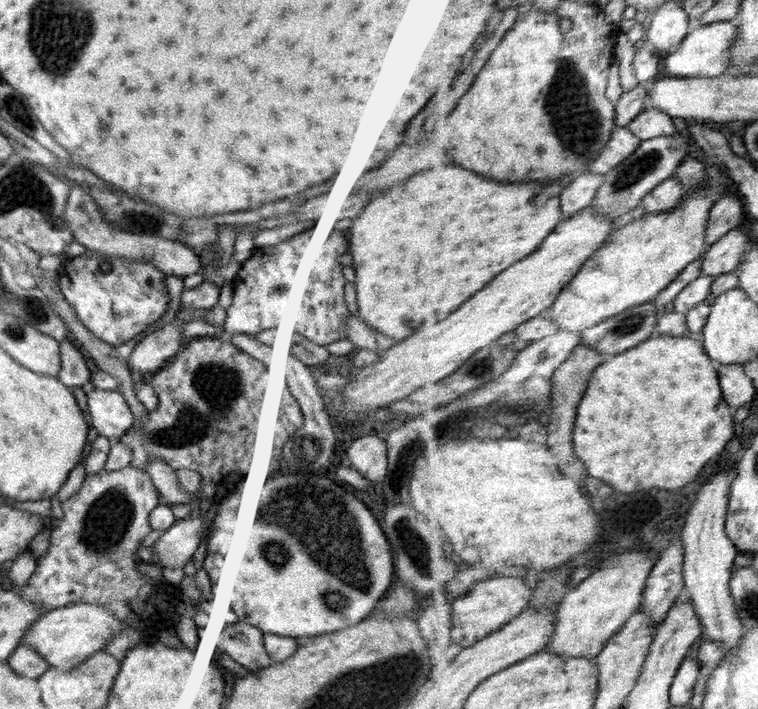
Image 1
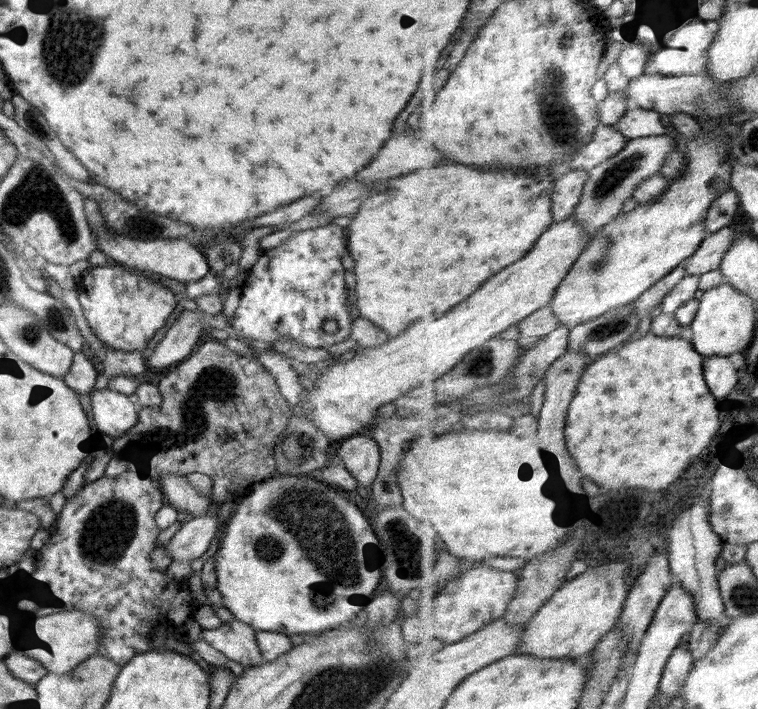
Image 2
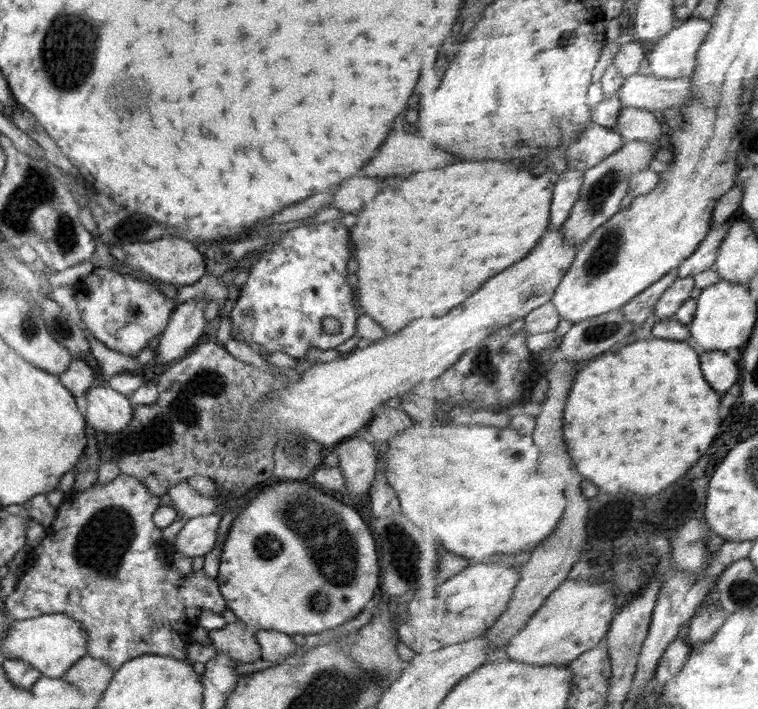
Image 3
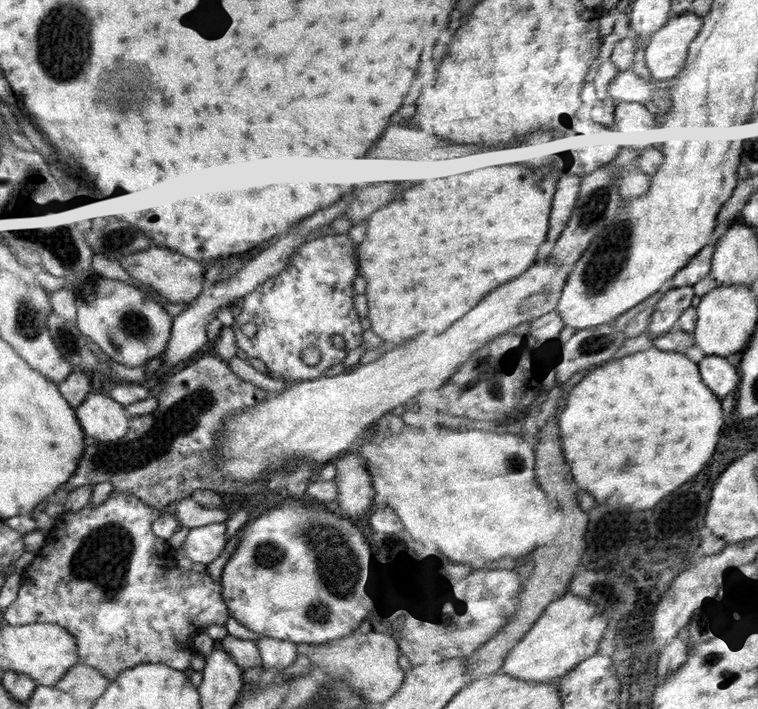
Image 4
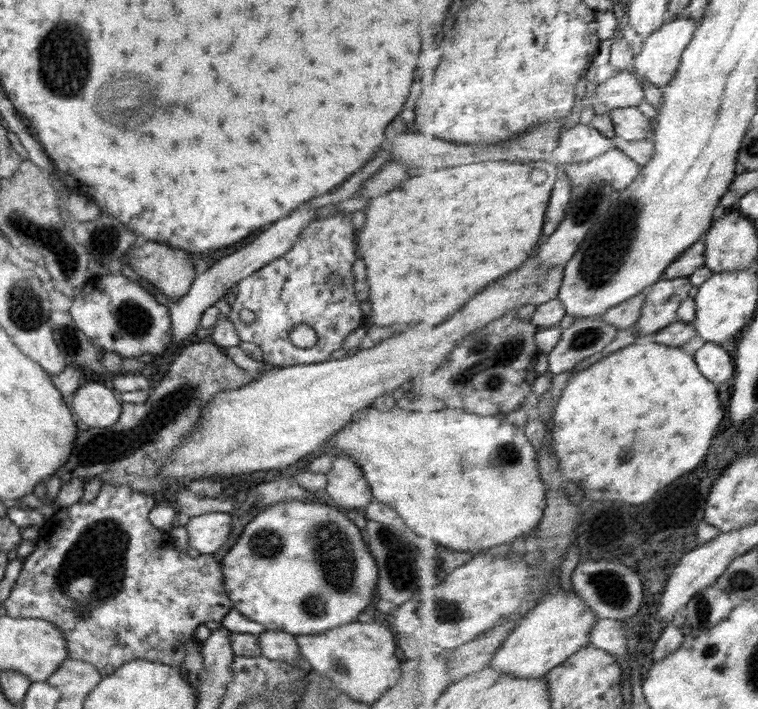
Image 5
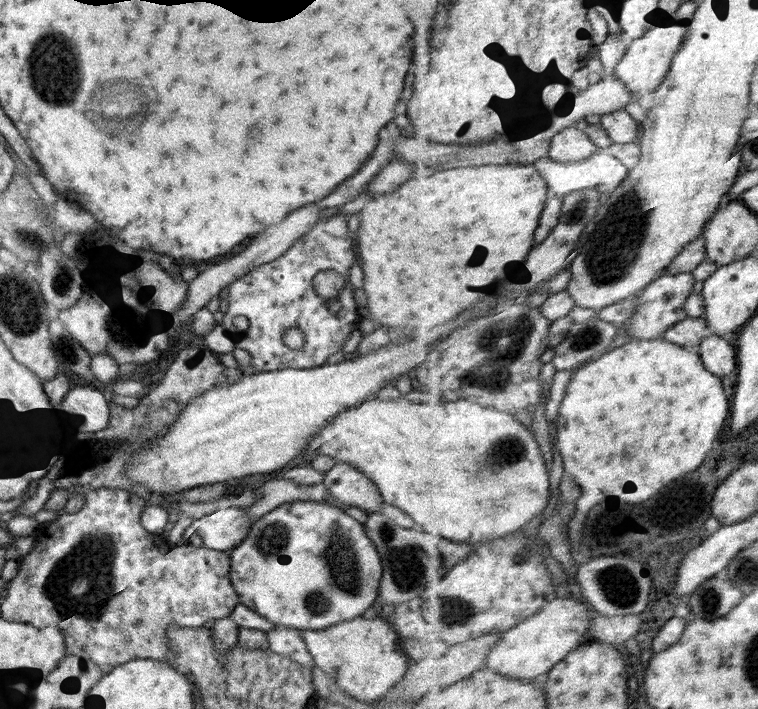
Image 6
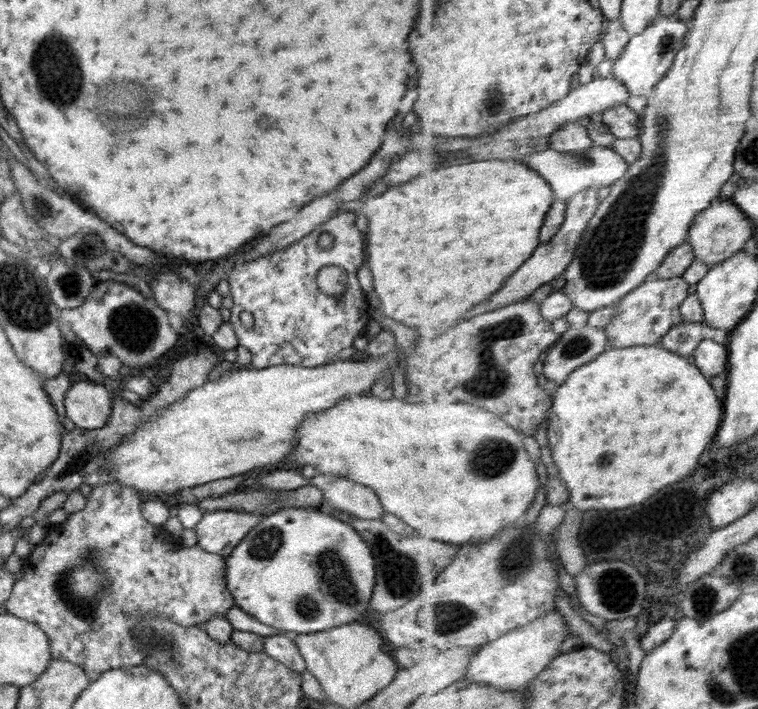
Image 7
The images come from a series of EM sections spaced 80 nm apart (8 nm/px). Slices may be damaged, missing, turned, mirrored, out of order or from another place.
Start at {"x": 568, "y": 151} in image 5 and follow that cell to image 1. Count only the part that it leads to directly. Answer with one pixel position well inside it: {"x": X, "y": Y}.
{"x": 624, "y": 145}

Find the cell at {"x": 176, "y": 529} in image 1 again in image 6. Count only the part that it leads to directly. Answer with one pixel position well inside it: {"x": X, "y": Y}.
{"x": 224, "y": 528}

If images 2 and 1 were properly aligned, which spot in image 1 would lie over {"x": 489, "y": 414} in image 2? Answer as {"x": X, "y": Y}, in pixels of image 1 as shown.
{"x": 491, "y": 415}

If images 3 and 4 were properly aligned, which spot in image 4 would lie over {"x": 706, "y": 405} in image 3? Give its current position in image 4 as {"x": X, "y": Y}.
{"x": 707, "y": 413}

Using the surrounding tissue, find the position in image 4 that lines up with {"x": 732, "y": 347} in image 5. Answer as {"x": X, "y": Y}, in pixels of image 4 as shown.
{"x": 734, "y": 355}

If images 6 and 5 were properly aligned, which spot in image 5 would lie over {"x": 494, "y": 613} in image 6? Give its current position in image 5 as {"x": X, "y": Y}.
{"x": 488, "y": 617}

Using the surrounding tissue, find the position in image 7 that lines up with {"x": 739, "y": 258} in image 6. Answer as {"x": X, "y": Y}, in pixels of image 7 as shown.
{"x": 733, "y": 262}

